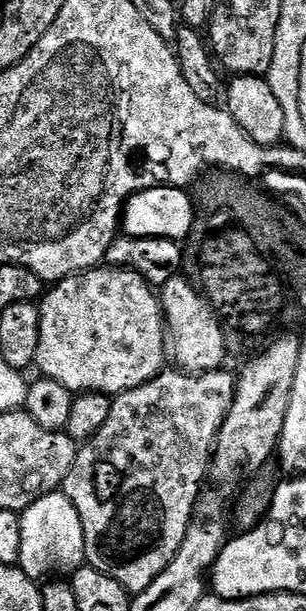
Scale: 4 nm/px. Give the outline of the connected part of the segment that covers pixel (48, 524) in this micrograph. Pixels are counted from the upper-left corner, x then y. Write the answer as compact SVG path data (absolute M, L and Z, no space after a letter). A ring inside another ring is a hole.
M52 493L29 505L21 515L21 557L19 570L36 581L55 577L58 571L74 573L85 563L85 537L81 517L67 496Z

